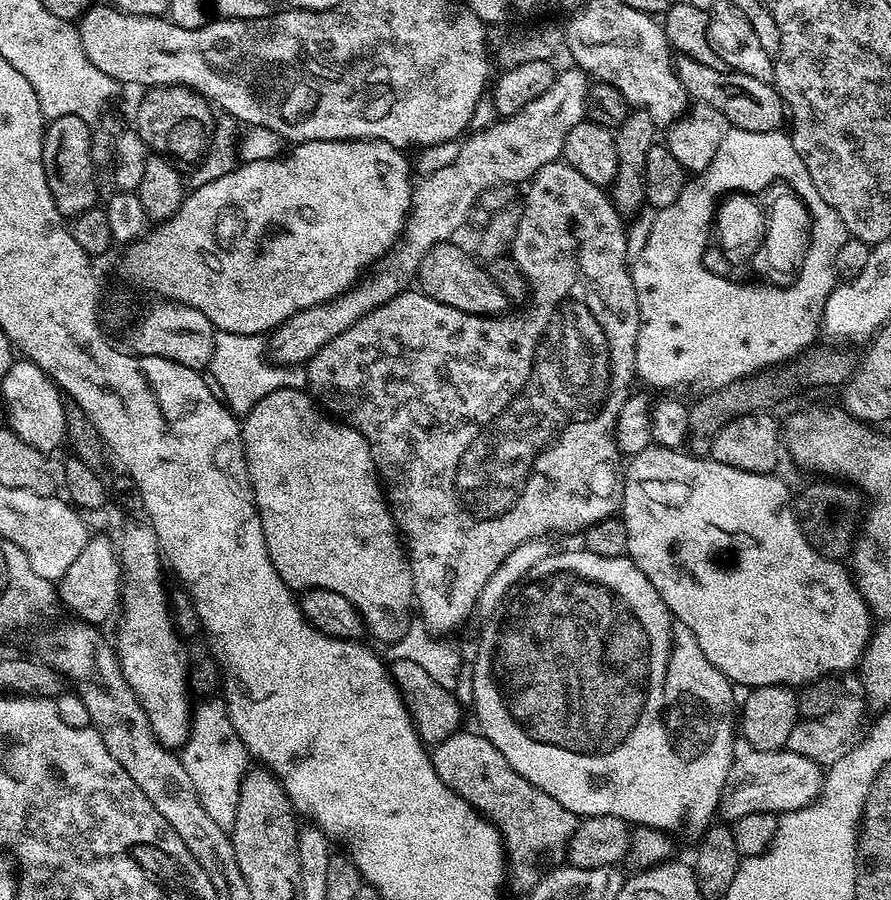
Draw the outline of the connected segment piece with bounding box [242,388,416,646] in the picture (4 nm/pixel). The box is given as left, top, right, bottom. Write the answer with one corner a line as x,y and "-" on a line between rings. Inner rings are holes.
279,388
274,390
274,394
266,394
266,398
262,398
262,402
258,402
242,417
242,435
244,438
244,457
250,474
252,493
256,499
256,508
260,511
262,530
266,538
266,550
270,554
270,562
274,566
274,570
278,570
280,577
293,590
325,588
348,599
364,620
365,629
369,633
373,632
378,639
385,640
385,645
389,646
396,640
403,638
414,624
416,595
414,594
412,566
405,545
402,543
401,533
397,529
396,521
392,518
392,509
382,491
382,484
378,479
376,470
376,460
370,454
370,446
363,434
357,428
352,428
349,424
321,411
317,401
307,391
300,388

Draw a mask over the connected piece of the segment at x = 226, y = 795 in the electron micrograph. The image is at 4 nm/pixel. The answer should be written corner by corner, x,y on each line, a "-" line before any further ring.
223,699
208,700
205,704
195,705
192,729
183,746
182,759
186,774
190,774
190,782
194,782
194,790
198,790
198,798
206,809
206,814
210,814
210,818
214,818
218,826
225,830
231,829
238,814
244,778
250,772
250,757
234,730
234,722
230,722
228,706

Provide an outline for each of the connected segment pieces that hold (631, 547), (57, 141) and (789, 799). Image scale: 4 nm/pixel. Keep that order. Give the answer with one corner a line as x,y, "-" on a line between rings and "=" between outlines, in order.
651,446
641,453
633,455
630,462
632,465
627,465
626,468
626,508
628,504
628,516
626,515
626,523
628,525
628,551
627,555
638,566
638,570
642,570
642,574
646,574
646,578
654,586
654,590
658,590
658,594
662,598
662,602
666,602
666,606
681,620
694,634
694,638
698,642
698,646
702,646
702,654
706,654
708,661
715,666
718,671
732,681
733,685
740,686
745,684
745,689
751,690
761,688
762,686
770,686
771,684
782,684
785,686
803,686
813,680
823,680
825,678
835,677
835,672
848,672
857,667
860,661
864,659
864,649
868,646
868,641
874,631
874,621
869,613
868,604
864,600
864,596
856,588
856,582
852,578
852,573
847,567
844,568
839,559
831,556
824,556
815,548
808,540
807,536
800,528
800,521
794,511
793,501
788,501
788,488
779,480
779,475
776,474
754,474
746,470
734,470
734,466
726,466
722,462
705,458
703,456
695,456
684,450
674,448
661,448
659,446
=
74,114
48,120
44,129
44,169
50,194
65,218
75,218
86,210
97,207
98,185
96,166
90,158
93,129
89,121
=
748,750
745,753
745,756
737,755
733,759
732,769
726,778
726,786
720,795
718,812
725,821
735,822
746,814
758,814
759,812
777,814
793,812
813,803
823,793
825,773
822,771
821,765
815,764
810,758
802,758
787,750
778,752

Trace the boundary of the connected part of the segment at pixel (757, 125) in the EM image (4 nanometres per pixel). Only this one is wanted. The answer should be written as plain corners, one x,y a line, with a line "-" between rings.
677,55
674,60
676,73
693,101
709,104
726,114
729,125
755,132
775,132
786,120
784,100
769,81
744,76
740,72
704,66
689,56

